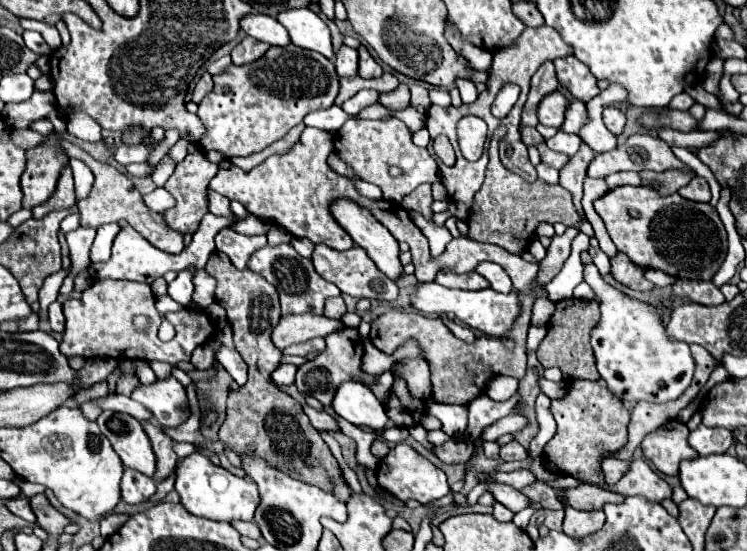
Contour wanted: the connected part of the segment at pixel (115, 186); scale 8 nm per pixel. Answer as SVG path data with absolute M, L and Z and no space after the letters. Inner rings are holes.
M61 140L59 142L59 150L67 156L67 158L77 158L81 162L85 162L91 172L95 174L95 188L91 190L89 198L87 200L81 200L77 204L79 208L79 214L81 214L81 224L83 226L93 226L93 228L99 228L101 224L107 224L107 222L115 222L115 220L127 220L129 226L133 226L145 240L149 240L155 248L163 250L163 252L171 252L171 254L177 254L185 248L185 242L183 242L183 234L169 228L167 222L165 222L165 216L161 212L153 212L145 206L143 202L143 196L139 194L139 190L133 186L133 182L115 166L109 166L109 164L103 164L103 162L97 162L95 158L91 158L85 150L81 150L79 146L67 142L67 140Z

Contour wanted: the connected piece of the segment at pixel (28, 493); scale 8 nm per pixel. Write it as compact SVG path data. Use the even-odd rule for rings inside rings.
M15 478L15 482L21 486L21 490L23 490L23 496L25 498L33 498L35 494L41 494L41 492L45 492L45 486L41 486L41 484L31 484L31 482L27 482L27 480L23 480L23 478Z

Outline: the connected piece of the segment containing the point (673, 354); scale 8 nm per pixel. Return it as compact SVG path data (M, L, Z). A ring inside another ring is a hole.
M583 264L583 276L593 288L595 300L601 302L601 320L591 332L591 346L595 350L597 370L609 384L611 392L629 402L677 400L691 384L695 370L689 346L683 342L671 342L657 310L651 304L629 298L605 284L595 264Z

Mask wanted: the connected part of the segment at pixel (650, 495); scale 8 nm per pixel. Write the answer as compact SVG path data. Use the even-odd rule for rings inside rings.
M643 458L631 460L625 476L615 485L605 482L601 487L613 490L624 496L645 496L651 502L661 502L663 498L671 498L671 486L659 478Z

